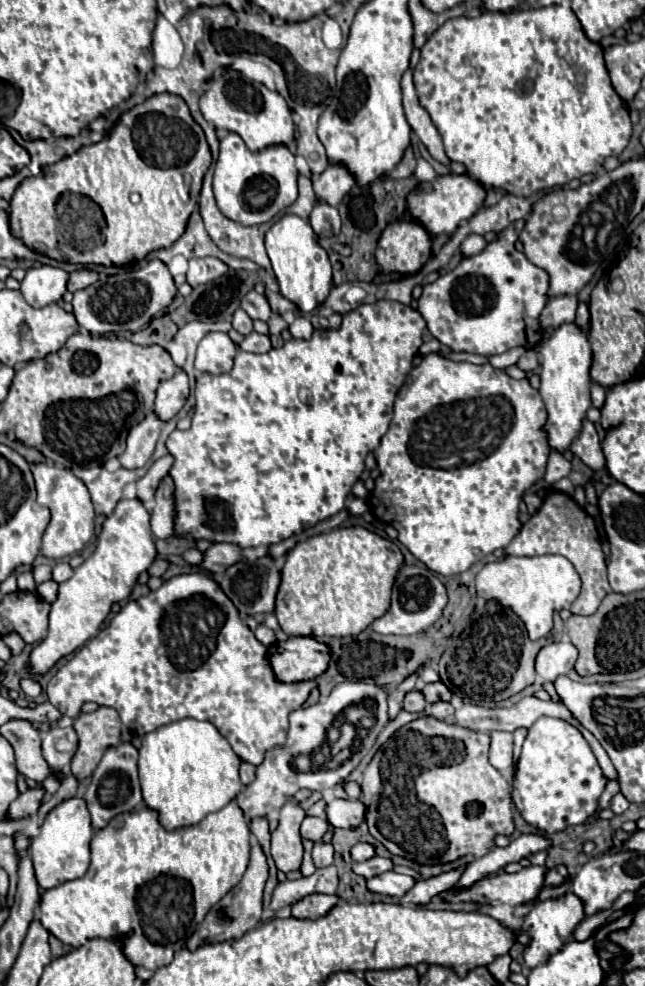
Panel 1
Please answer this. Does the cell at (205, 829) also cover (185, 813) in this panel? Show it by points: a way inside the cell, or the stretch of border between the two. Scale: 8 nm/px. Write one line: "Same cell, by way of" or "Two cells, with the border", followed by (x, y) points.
Two cells, with the border (147, 807), (158, 813), (158, 820), (166, 830), (172, 831), (198, 824), (208, 814), (218, 812), (218, 810), (221, 810), (233, 801)

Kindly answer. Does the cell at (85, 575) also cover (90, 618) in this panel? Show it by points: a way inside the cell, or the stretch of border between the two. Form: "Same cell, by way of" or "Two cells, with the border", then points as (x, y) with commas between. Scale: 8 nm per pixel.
Same cell, by way of (85, 597)

